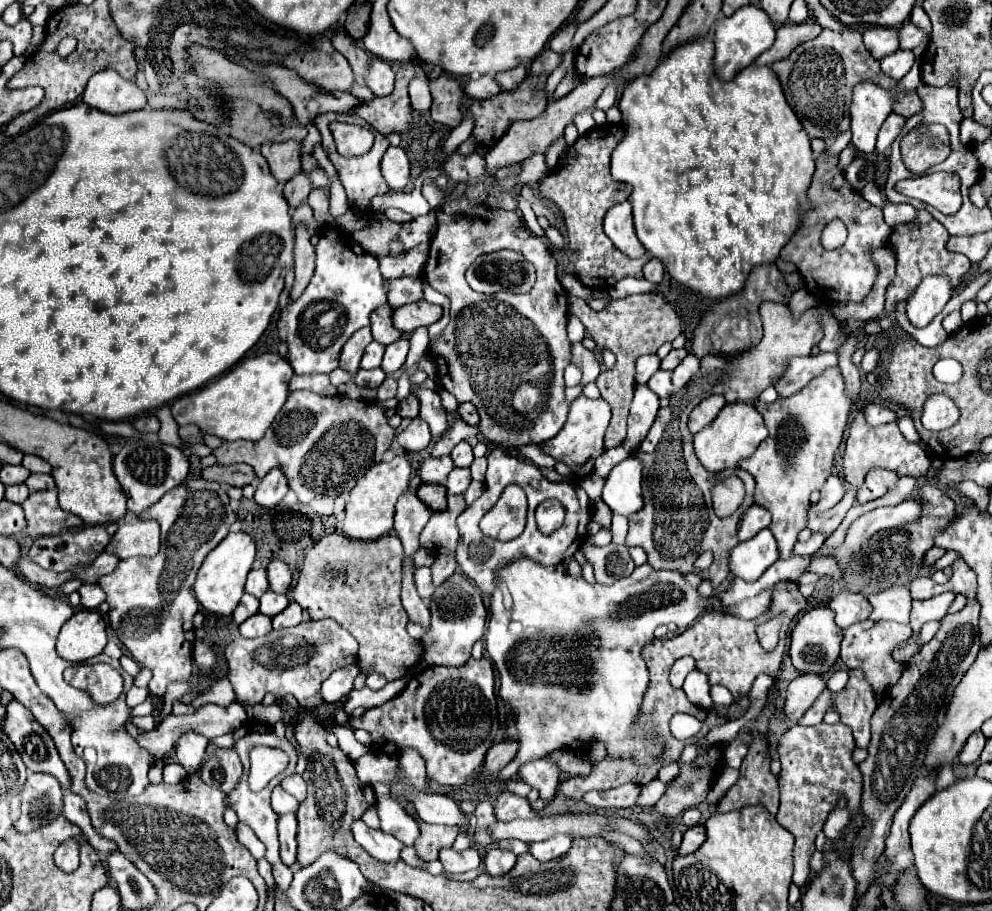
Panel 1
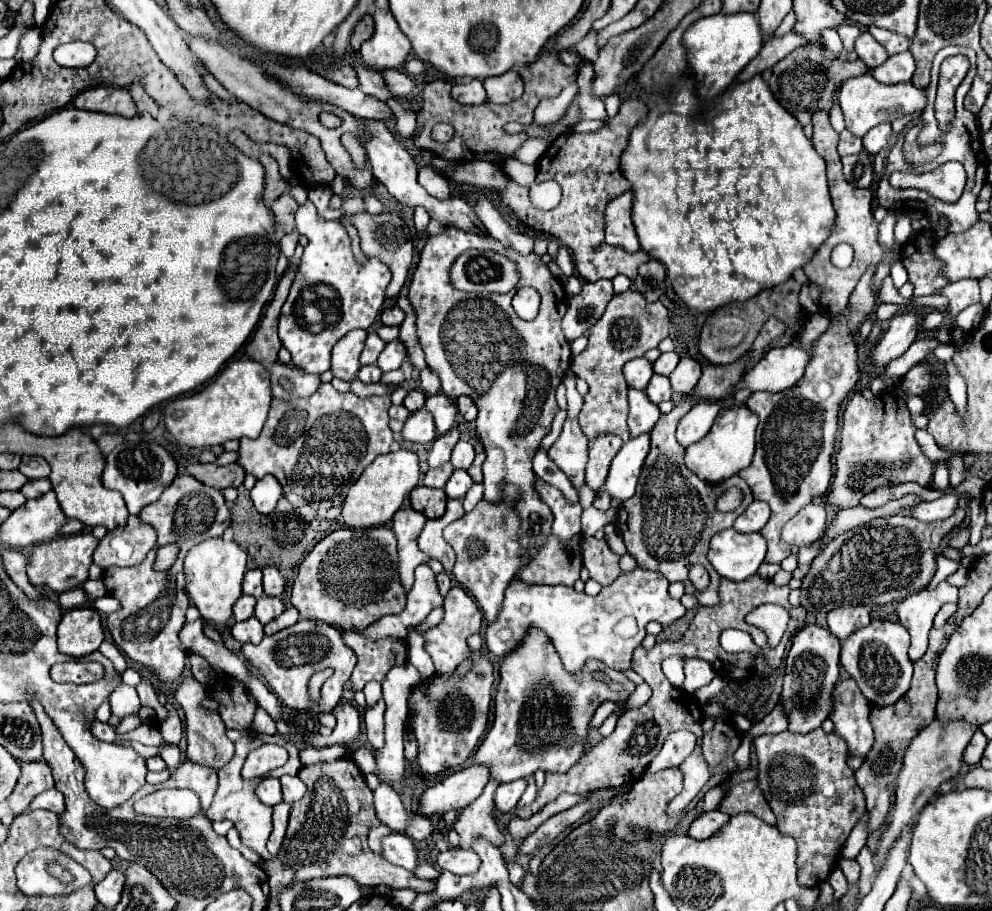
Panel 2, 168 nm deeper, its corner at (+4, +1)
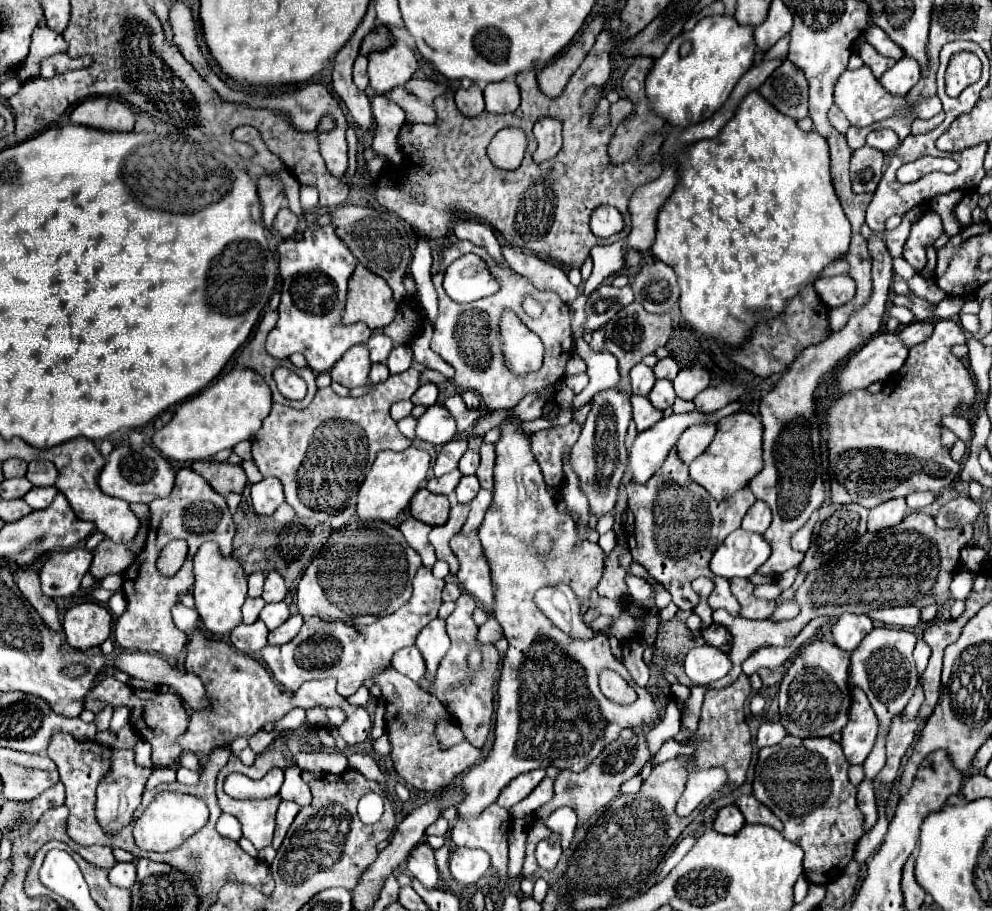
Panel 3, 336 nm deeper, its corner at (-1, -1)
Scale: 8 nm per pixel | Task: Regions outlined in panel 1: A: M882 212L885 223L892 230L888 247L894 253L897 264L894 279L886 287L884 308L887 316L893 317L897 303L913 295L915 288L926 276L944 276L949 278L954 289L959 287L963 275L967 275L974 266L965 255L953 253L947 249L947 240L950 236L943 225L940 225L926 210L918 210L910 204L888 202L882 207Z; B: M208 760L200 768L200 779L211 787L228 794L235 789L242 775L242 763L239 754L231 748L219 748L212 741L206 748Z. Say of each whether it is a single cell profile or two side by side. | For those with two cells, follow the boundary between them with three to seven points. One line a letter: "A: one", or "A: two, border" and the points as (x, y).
A: two, border (918, 210), (913, 220), (898, 224), (891, 229)
B: one

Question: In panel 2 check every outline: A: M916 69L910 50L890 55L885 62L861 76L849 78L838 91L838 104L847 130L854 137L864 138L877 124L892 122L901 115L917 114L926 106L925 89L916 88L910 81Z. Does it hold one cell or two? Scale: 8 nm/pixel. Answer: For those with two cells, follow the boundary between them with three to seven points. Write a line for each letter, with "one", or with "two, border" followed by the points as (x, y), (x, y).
A: two, border (871, 71), (870, 73), (876, 79), (884, 83), (909, 81)

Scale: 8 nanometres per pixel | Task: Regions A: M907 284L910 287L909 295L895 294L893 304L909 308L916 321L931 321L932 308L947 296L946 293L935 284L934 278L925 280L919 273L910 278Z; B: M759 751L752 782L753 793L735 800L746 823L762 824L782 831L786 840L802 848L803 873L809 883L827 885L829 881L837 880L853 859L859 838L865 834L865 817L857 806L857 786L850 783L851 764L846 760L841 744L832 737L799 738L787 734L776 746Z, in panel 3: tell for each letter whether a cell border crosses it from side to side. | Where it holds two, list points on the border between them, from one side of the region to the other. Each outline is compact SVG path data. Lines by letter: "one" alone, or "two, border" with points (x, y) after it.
A: two, border (909, 292), (924, 297), (935, 304)
B: two, border (753, 793), (781, 822), (782, 831)

